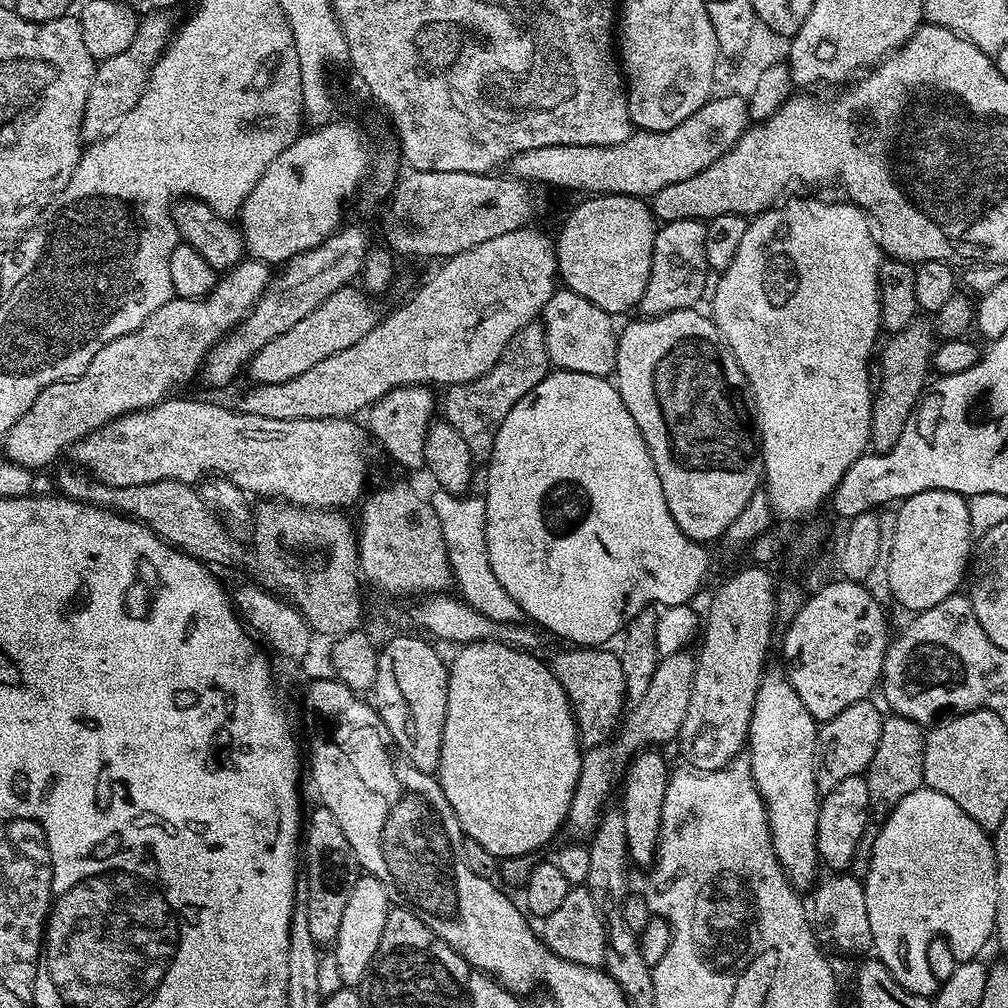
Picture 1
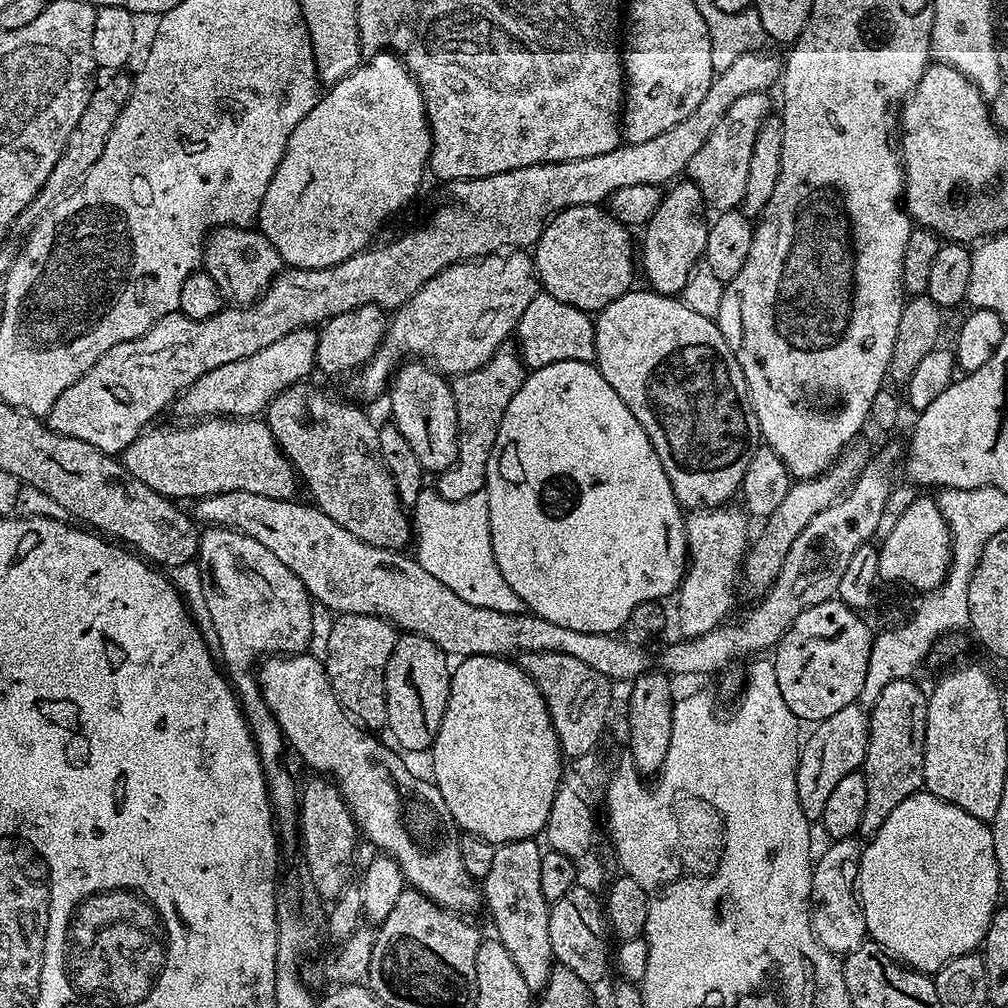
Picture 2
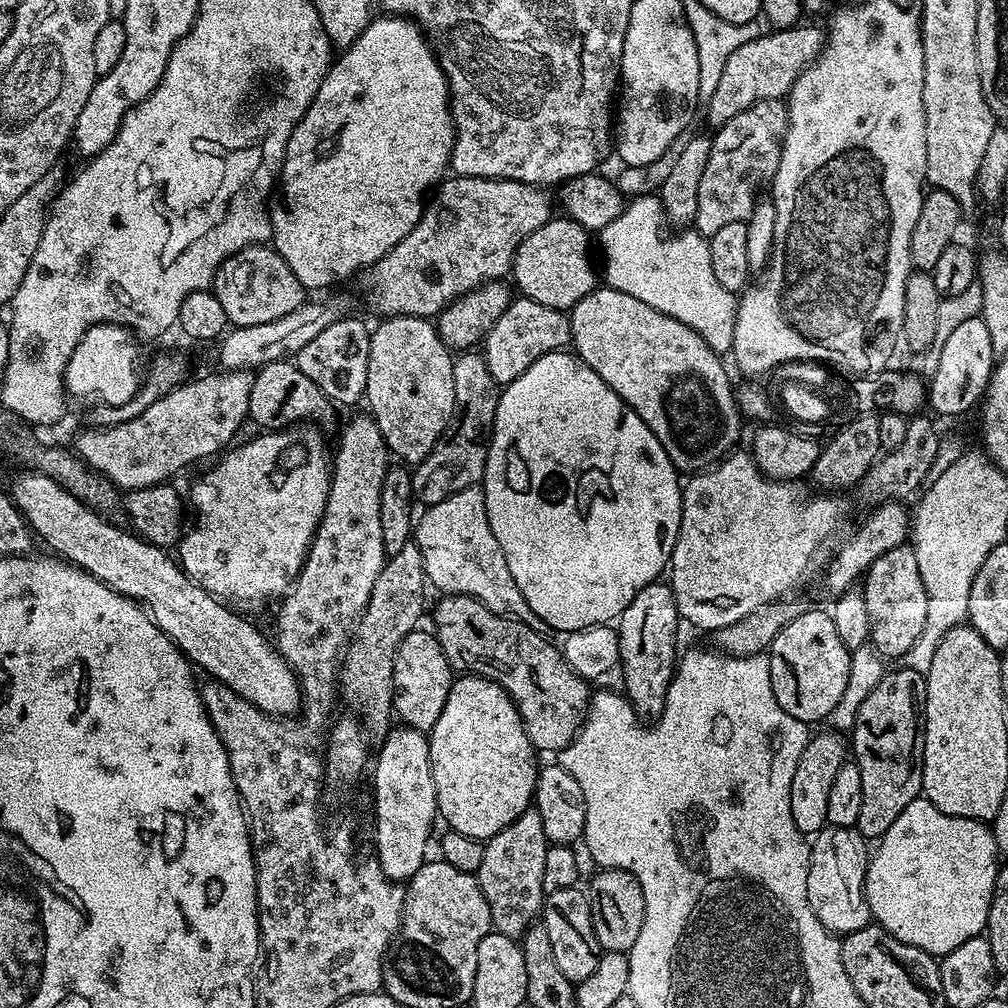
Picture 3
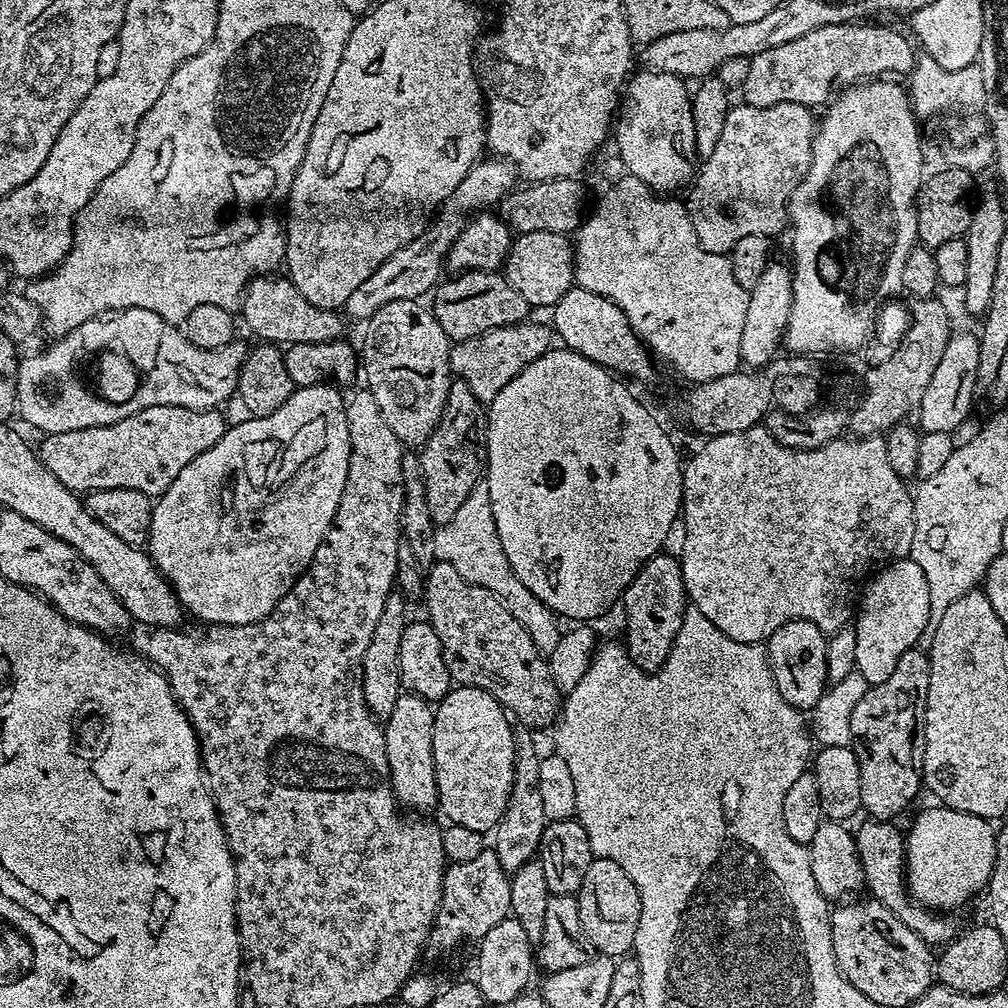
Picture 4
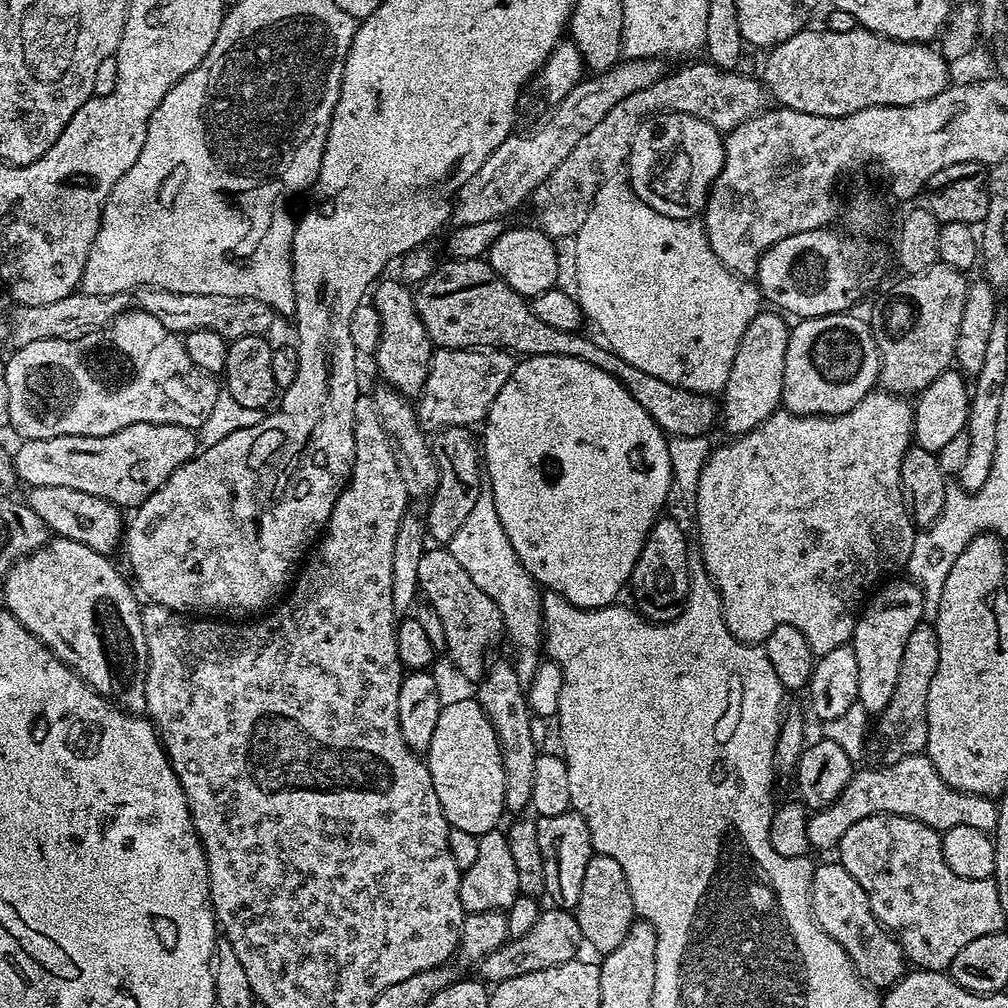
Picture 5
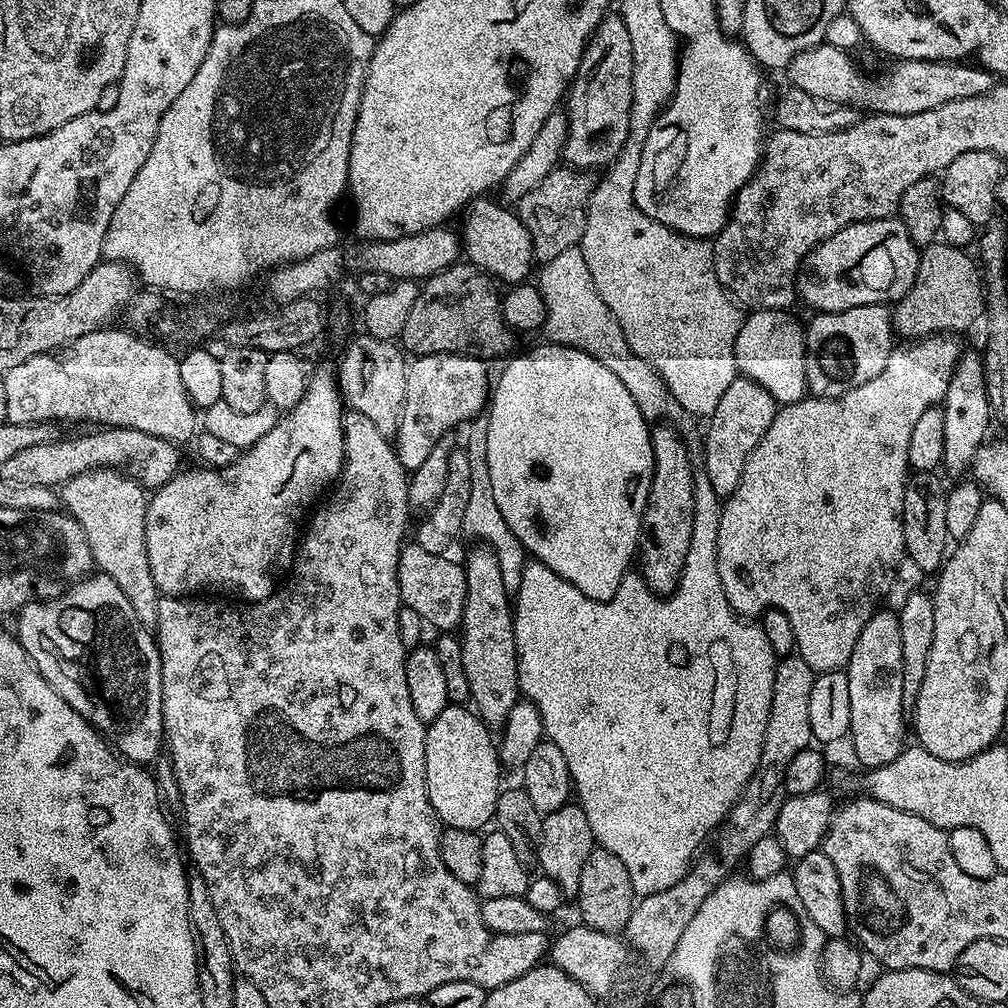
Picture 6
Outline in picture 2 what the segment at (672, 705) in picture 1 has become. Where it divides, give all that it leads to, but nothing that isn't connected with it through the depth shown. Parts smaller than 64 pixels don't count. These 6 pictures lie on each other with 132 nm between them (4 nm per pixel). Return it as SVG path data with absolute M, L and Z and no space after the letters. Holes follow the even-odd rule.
M732 507L696 510L687 517L684 533L688 543L688 563L675 597L681 637L706 634L729 619L728 611L736 600L736 592L738 596L738 577L744 554L750 547L749 517L739 507Z

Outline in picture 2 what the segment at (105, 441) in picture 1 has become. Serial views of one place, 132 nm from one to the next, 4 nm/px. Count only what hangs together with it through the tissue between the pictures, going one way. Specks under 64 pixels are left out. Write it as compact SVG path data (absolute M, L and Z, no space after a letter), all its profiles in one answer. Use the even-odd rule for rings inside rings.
M204 418L199 422L188 422L185 428L149 427L141 432L122 454L126 471L134 474L138 482L146 482L150 490L167 496L176 502L195 501L202 496L213 496L219 492L249 492L262 494L275 500L290 500L297 495L298 477L296 469L287 456L276 445L272 431L260 418Z

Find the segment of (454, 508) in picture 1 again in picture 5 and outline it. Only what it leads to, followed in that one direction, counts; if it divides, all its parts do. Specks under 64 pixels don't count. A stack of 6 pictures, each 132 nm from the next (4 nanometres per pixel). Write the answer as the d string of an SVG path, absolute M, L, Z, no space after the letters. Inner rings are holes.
M487 478L481 479L478 502L474 502L474 510L470 510L466 522L462 522L458 534L454 534L454 538L446 547L454 554L458 566L462 566L466 574L470 574L470 582L474 582L474 586L478 586L482 594L486 594L500 607L504 635L509 641L512 639L512 652L516 655L514 667L518 674L518 683L525 690L528 689L542 661L542 592L536 580L526 570L526 566L522 566L518 554L514 554L514 546L510 546L510 538L506 538L506 530L502 530L502 522L498 518L498 506L494 506L494 490Z

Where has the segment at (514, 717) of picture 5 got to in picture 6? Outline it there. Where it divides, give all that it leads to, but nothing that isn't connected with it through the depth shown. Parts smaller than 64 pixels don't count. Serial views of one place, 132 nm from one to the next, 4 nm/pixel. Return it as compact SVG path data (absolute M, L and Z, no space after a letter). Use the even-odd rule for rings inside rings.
M476 546L468 557L463 557L462 563L466 574L466 606L458 629L462 667L466 670L466 682L470 682L475 711L489 728L500 730L514 706L522 700L512 625L514 606L502 582L502 568L491 548Z

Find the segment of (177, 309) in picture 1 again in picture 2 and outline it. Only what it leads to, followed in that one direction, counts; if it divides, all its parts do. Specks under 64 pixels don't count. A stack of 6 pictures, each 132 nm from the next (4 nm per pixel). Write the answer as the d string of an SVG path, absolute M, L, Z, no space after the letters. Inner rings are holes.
M768 50L747 52L733 65L726 66L726 70L718 73L710 90L706 90L702 102L698 102L698 106L686 118L682 118L678 126L670 126L670 130L658 134L658 138L650 138L650 142L622 142L614 150L606 150L606 154L594 154L594 158L574 158L557 164L522 166L518 170L473 180L449 180L446 188L452 201L434 209L432 217L421 228L404 232L397 240L392 240L381 248L369 246L329 268L289 267L273 277L259 299L243 306L225 306L218 314L205 320L195 320L182 315L179 310L174 311L160 319L150 330L146 330L144 336L110 346L110 350L106 350L106 354L102 354L102 358L98 358L98 362L94 362L94 366L90 366L90 370L86 370L86 374L82 374L82 378L74 382L74 386L66 386L66 390L58 394L58 402L54 402L47 414L48 428L70 438L78 438L78 442L90 442L90 446L102 450L108 456L119 457L128 449L130 442L140 437L141 432L155 421L152 419L167 404L168 407L175 405L178 397L190 385L198 382L202 374L210 374L210 370L218 370L218 366L226 366L226 362L250 358L250 354L258 354L258 350L278 342L278 338L299 328L323 325L325 320L338 314L346 314L346 310L354 310L367 304L377 304L385 310L398 309L415 292L422 290L422 286L426 286L430 278L434 278L451 264L475 260L478 256L489 256L492 252L531 249L542 230L562 210L587 204L603 205L614 190L622 190L622 186L664 186L675 181L687 169L690 158L694 158L694 154L702 150L706 138L710 138L710 130L714 130L714 126L722 122L722 114L726 114L726 110L730 110L730 106L734 106L734 102L738 102L742 94L768 92L771 84L775 80L777 83L781 76L781 57L771 56Z

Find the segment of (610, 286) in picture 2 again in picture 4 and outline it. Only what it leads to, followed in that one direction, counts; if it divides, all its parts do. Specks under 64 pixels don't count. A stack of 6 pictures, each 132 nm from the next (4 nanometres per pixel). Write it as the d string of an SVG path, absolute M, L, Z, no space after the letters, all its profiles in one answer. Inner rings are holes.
M549 232L519 234L512 241L512 249L504 259L502 272L508 277L510 286L514 286L514 290L526 298L529 306L533 309L551 309L562 298L562 294L574 286L576 258L573 241L568 236Z

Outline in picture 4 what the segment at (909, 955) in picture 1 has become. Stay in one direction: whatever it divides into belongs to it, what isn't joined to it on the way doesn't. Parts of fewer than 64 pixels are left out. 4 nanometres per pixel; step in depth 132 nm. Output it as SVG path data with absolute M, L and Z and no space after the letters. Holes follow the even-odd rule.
M935 806L920 812L906 828L904 870L908 895L917 904L937 913L960 908L976 891L987 889L994 870L997 829L974 814Z

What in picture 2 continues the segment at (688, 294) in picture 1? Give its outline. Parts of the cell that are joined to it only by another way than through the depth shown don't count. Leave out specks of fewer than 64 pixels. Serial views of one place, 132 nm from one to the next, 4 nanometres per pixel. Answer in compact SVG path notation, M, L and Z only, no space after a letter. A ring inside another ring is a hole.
M680 178L661 195L658 210L643 225L644 241L638 244L638 264L642 276L648 279L647 287L664 296L679 297L688 279L701 263L706 250L709 217L704 217L706 205L693 180Z

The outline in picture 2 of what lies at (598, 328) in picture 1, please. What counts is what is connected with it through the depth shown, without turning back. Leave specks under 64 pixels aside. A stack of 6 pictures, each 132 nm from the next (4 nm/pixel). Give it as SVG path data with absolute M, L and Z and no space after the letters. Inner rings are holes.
M537 291L534 302L526 306L522 318L516 324L515 339L520 339L518 351L520 359L529 369L550 366L554 362L586 362L593 363L596 359L596 325L593 317L587 312L578 310L566 302L558 302L558 298L551 296L549 292Z

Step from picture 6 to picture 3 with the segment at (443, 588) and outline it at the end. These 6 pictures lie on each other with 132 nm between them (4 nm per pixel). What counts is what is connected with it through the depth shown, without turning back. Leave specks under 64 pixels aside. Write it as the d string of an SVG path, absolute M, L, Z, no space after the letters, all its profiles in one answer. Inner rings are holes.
M444 594L439 599L436 609L432 612L432 620L436 623L434 635L452 669L460 670L460 667L464 667L465 673L485 676L487 680L494 680L503 686L508 691L509 698L516 703L526 734L537 753L559 754L563 748L570 746L570 742L579 734L584 719L588 716L590 684L567 664L561 649L556 644L552 645L545 633L535 632L521 620L500 616L474 598Z

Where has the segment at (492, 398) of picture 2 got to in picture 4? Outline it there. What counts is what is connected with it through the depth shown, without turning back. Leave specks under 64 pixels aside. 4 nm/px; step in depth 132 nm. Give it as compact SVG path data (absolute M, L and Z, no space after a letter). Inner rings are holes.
M453 379L448 387L442 418L418 452L420 473L426 486L426 506L430 506L430 518L438 526L454 518L454 510L466 502L470 490L474 490L474 486L485 475L487 439L488 413L485 405L474 398L464 380Z

